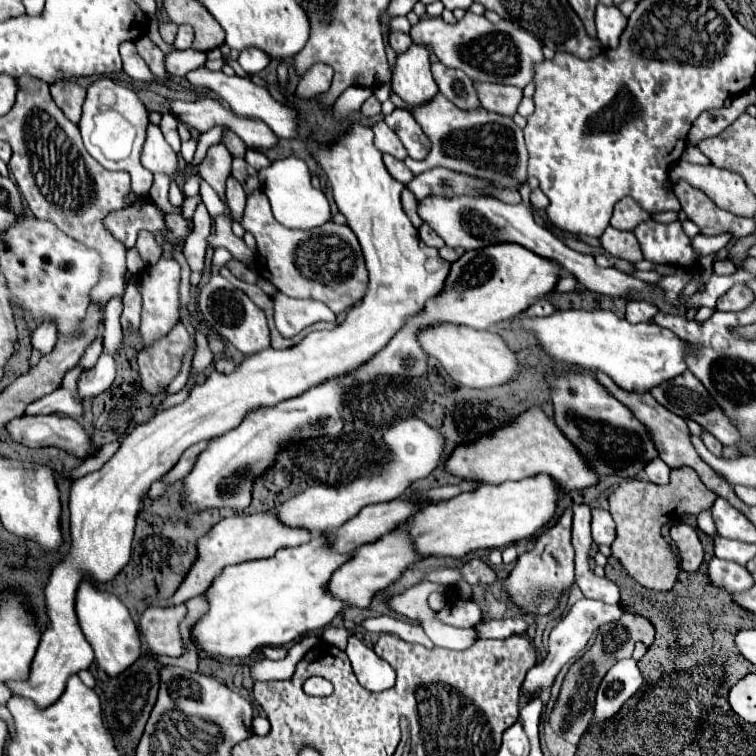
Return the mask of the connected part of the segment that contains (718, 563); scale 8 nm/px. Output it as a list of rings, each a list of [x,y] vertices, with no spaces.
[[[711,558],[709,568],[709,582],[717,588],[727,590],[731,596],[747,592],[755,582],[751,578],[751,574],[747,572],[747,568],[735,564],[735,562],[727,562],[727,560],[719,560],[719,558]]]

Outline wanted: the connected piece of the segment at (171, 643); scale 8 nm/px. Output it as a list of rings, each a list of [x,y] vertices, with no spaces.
[[[185,606],[147,608],[139,618],[139,632],[147,640],[153,654],[181,656],[183,644],[179,622],[185,616]]]

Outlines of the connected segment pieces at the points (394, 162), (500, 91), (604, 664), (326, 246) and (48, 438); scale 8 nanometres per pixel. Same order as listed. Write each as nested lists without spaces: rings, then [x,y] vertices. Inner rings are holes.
[[[383,154],[383,162],[385,162],[385,166],[387,166],[389,174],[391,174],[395,180],[399,180],[399,182],[403,182],[403,184],[407,184],[407,182],[411,182],[411,180],[413,180],[411,170],[409,170],[401,160],[393,158],[391,154]]]
[[[475,82],[475,88],[479,90],[479,100],[483,102],[483,108],[499,112],[503,116],[513,116],[523,100],[523,90],[517,86]]]
[[[625,612],[617,622],[611,622],[607,626],[601,626],[599,632],[597,632],[595,644],[583,654],[583,658],[579,658],[577,662],[571,664],[571,668],[569,668],[569,672],[565,676],[565,682],[561,686],[559,698],[555,702],[555,708],[553,708],[551,716],[549,716],[551,728],[561,738],[565,738],[571,744],[579,744],[579,738],[583,736],[583,732],[587,730],[587,726],[591,722],[593,708],[595,708],[595,694],[597,694],[599,682],[603,680],[603,674],[607,674],[607,670],[617,660],[631,658],[637,640],[641,640],[641,642],[645,642],[649,646],[655,640],[655,628],[653,628],[653,624],[647,618],[643,618],[639,614]]]
[[[261,188],[247,194],[247,204],[239,224],[257,240],[257,272],[287,296],[319,300],[335,314],[363,298],[367,288],[365,260],[359,242],[347,224],[335,224],[329,220],[313,230],[287,228],[275,222],[271,204]]]
[[[47,414],[47,416],[19,416],[5,424],[5,430],[13,442],[19,442],[29,448],[57,446],[75,454],[77,458],[89,458],[97,450],[91,450],[89,436],[81,424],[69,416]],[[23,424],[23,438],[19,438]]]

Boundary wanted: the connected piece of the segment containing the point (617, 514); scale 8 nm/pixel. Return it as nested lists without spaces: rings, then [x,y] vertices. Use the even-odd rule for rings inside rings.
[[[683,466],[671,470],[669,484],[653,484],[637,478],[623,480],[609,494],[609,510],[617,524],[617,538],[611,544],[611,556],[617,558],[627,574],[649,590],[671,590],[677,580],[677,568],[680,562],[665,539],[657,539],[659,530],[667,522],[677,522],[685,514],[697,516],[703,510],[709,510],[717,494],[707,490],[693,468]]]

